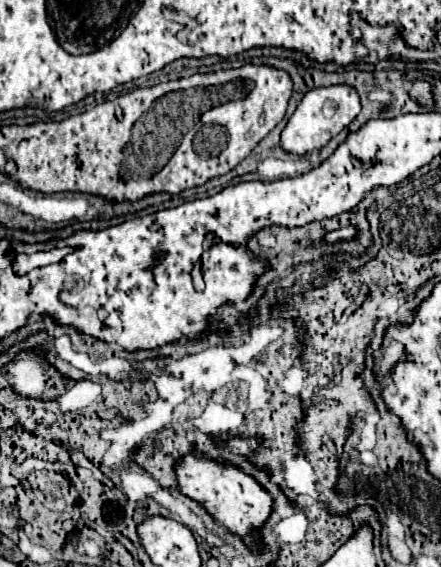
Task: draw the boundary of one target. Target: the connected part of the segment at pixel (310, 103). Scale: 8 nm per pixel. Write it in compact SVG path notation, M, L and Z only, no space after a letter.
M332 85L332 87L316 87L304 95L304 99L298 103L294 115L290 117L288 125L282 131L280 147L286 153L312 153L316 149L322 149L334 135L338 135L344 127L348 127L356 115L360 113L360 99L356 89L348 85Z

